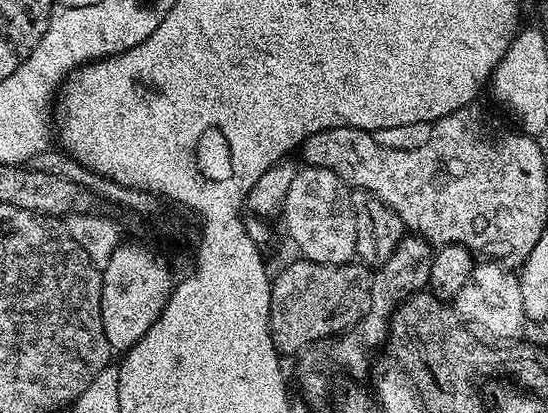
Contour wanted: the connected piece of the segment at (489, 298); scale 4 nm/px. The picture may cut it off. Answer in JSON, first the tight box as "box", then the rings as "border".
{"box":[452,261,528,341],"border":[[[482,261],[474,266],[468,281],[464,281],[460,293],[452,300],[452,306],[465,323],[483,336],[491,335],[486,336],[491,340],[498,339],[494,341],[517,340],[521,336],[518,334],[521,333],[522,326],[527,326],[528,323],[524,301],[520,301],[518,275],[511,268],[493,261]]]}

